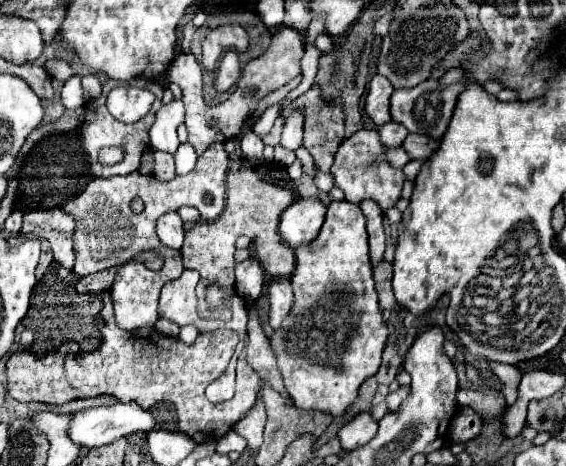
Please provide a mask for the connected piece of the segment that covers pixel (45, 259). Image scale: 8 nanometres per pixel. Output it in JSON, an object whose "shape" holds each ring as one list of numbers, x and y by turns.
{"shape":[[42,240,42,254,40,254,40,262,38,262,38,268,36,268,36,278,38,280,46,274,50,264,52,264,52,250,50,250,50,244,46,240]]}

